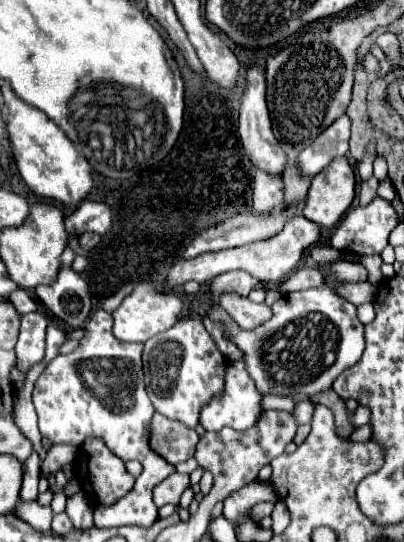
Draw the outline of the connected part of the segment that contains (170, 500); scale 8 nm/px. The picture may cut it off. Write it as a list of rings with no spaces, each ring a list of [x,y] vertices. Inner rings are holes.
[[[171,474],[169,478],[165,478],[161,484],[155,486],[153,490],[153,500],[155,504],[161,508],[165,504],[173,504],[177,506],[183,490],[187,488],[187,482],[189,482],[189,474]]]

